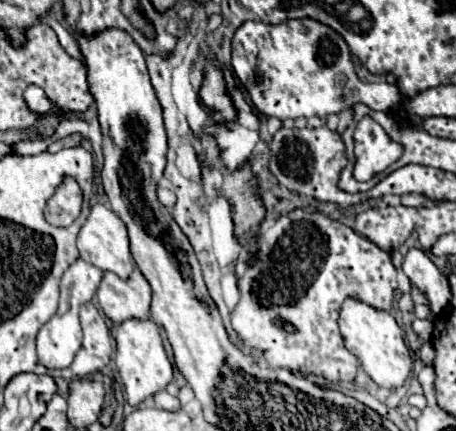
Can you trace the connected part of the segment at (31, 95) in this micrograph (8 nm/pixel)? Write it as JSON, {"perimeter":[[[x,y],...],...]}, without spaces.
{"perimeter":[[[30,85],[26,89],[24,97],[26,97],[26,103],[30,105],[30,109],[34,109],[34,111],[38,111],[38,113],[56,113],[54,105],[50,105],[50,100],[40,87]]]}

